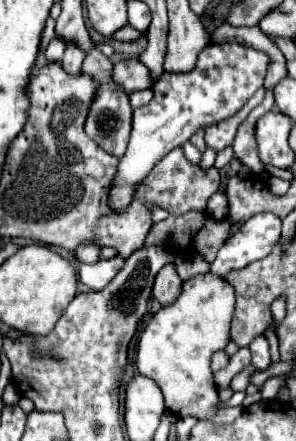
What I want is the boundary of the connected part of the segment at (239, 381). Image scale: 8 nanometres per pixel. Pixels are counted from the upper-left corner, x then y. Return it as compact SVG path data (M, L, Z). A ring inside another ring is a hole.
M250 363L246 369L242 369L234 379L232 379L232 383L230 383L230 387L234 389L234 391L244 391L248 385L250 385L250 375L252 373L256 373L258 369Z

